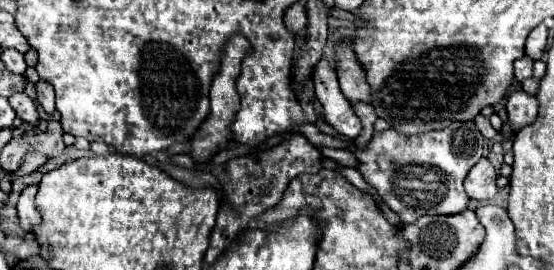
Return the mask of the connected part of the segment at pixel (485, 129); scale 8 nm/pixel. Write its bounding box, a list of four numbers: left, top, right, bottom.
[475,116,497,140]

